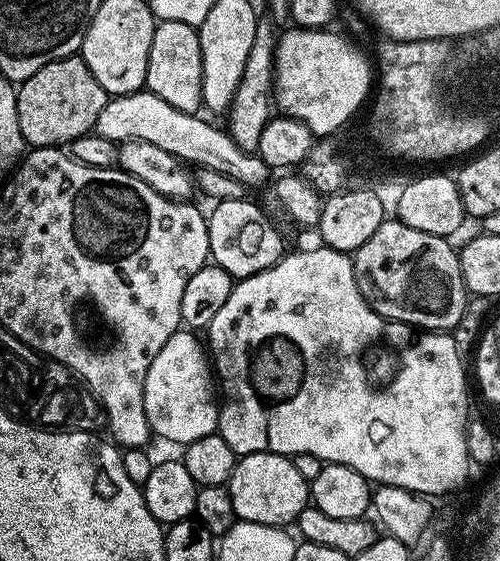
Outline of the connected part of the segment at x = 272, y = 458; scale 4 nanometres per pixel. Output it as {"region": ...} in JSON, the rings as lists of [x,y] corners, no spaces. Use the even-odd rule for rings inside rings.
{"region":[[[248,453],[234,462],[228,482],[232,507],[239,521],[286,527],[297,522],[300,511],[311,504],[310,482],[296,471],[293,460],[283,453]]]}

